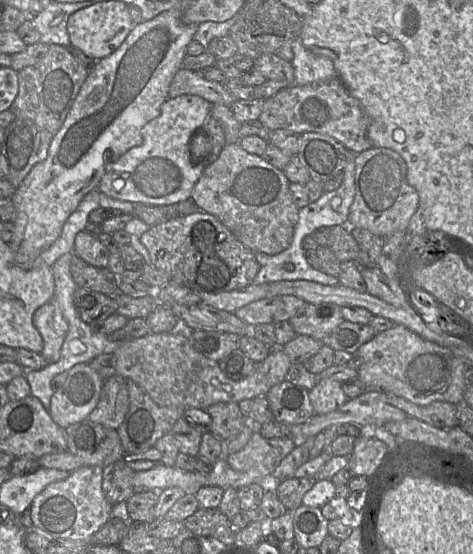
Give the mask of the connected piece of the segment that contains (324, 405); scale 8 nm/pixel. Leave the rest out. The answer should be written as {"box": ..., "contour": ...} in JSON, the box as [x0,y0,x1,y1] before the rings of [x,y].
{"box":[309,378,349,415],"contour":[[[321,378],[309,391],[309,400],[315,414],[322,415],[342,407],[349,399],[338,381]]]}

